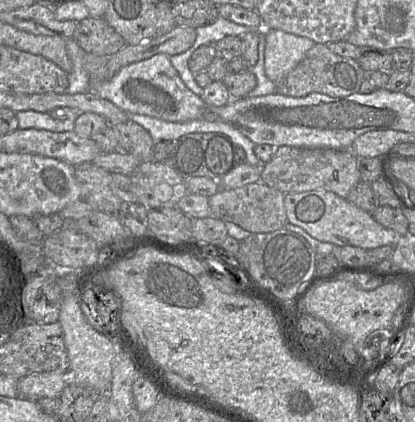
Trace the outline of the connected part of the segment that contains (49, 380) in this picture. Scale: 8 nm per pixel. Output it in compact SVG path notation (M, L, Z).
M68 371L42 372L27 375L18 381L18 398L38 401L42 398L58 398L68 384Z

